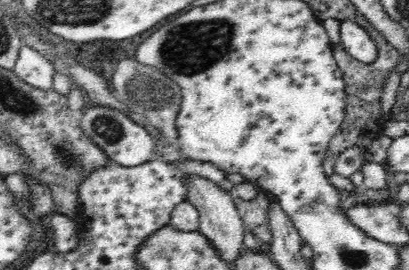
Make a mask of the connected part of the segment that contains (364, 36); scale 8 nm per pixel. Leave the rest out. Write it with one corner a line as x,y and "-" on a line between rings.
342,21
340,24
340,38
344,50
364,64
372,64
378,56
378,47
375,40
352,21

